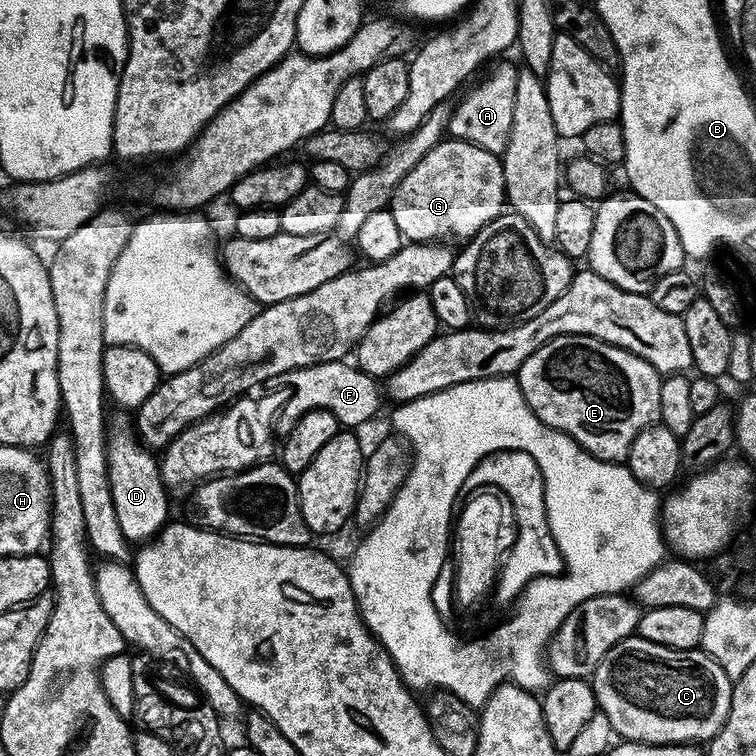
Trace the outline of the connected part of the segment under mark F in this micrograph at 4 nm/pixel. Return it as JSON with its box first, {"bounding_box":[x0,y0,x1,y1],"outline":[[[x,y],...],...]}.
{"bounding_box":[278,360,381,434],"outline":[[[338,360],[294,369],[285,373],[282,380],[292,387],[292,393],[284,400],[284,409],[278,412],[278,428],[284,434],[294,430],[302,414],[310,414],[310,410],[315,408],[330,410],[330,414],[334,414],[334,418],[338,418],[341,426],[348,430],[359,429],[359,424],[374,419],[380,412],[381,381],[366,374],[352,362]]]}

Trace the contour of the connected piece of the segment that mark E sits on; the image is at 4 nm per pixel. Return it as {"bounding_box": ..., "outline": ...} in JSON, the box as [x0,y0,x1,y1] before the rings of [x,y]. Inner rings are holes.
{"bounding_box":[518,336,661,462],"outline":[[[559,336],[550,342],[546,342],[546,346],[534,350],[534,354],[530,354],[530,358],[526,358],[526,362],[522,362],[518,373],[518,383],[522,394],[526,398],[526,402],[530,406],[532,413],[534,413],[542,423],[550,426],[554,430],[558,430],[562,434],[566,434],[574,442],[578,442],[591,456],[597,456],[599,460],[610,460],[613,462],[627,461],[628,455],[630,454],[630,446],[634,442],[634,438],[638,438],[638,434],[642,429],[648,428],[650,425],[659,421],[661,379],[661,373],[656,372],[654,366],[650,366],[650,362],[646,362],[642,358],[638,358],[634,354],[622,350],[618,346],[607,344],[598,338],[590,338],[589,336]]]}

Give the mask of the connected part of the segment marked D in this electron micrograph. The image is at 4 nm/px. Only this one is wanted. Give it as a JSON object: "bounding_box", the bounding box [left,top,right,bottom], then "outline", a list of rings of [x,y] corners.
{"bounding_box":[108,424,169,542],"outline":[[[120,424],[108,433],[108,469],[110,470],[110,494],[114,494],[114,511],[118,514],[118,526],[129,542],[147,542],[169,523],[168,495],[164,477],[160,475],[157,457],[152,457],[144,444],[138,442],[133,425]]]}

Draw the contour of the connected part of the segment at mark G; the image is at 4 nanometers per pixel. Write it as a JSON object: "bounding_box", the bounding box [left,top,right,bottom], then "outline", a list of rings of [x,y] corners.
{"bounding_box":[390,138,506,242],"outline":[[[445,138],[402,178],[392,196],[390,211],[394,214],[394,222],[398,222],[398,230],[408,242],[444,242],[447,236],[457,236],[460,242],[467,241],[482,230],[490,221],[496,220],[506,208],[506,197],[503,180],[501,157],[494,152],[482,150],[482,146],[474,146],[465,140]]]}

